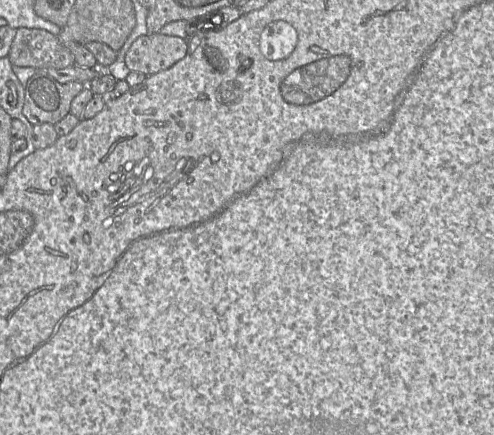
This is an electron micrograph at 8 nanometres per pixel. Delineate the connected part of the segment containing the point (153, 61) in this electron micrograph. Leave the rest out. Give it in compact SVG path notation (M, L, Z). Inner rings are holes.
M160 32L137 38L125 55L125 64L130 71L146 76L166 70L186 56L188 41L178 36Z

